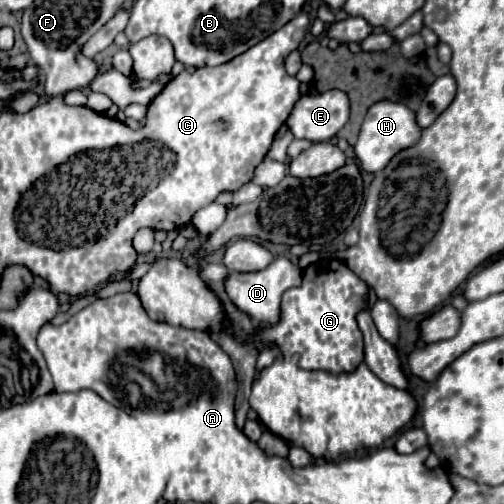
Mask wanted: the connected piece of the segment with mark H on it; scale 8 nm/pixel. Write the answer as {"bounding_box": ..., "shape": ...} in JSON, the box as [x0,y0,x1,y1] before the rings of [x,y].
{"bounding_box":[353,101,421,173],"shape":[[[377,101],[375,105],[369,107],[369,111],[365,113],[361,131],[359,131],[359,139],[357,139],[355,147],[353,147],[355,157],[357,157],[363,171],[367,171],[367,173],[383,171],[385,165],[389,163],[389,159],[397,151],[417,143],[417,139],[421,135],[421,129],[417,127],[413,115],[415,113],[409,107],[405,107],[403,103],[393,103],[393,101]]]}

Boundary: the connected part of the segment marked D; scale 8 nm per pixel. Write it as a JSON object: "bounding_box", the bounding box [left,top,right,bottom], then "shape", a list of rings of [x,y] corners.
{"bounding_box":[225,257,303,325],"shape":[[[277,257],[271,261],[269,267],[255,271],[255,273],[229,273],[229,279],[225,281],[225,289],[229,299],[237,303],[241,311],[251,315],[253,319],[267,323],[267,325],[277,325],[281,319],[281,297],[287,289],[299,287],[303,281],[299,265],[295,265],[287,257]]]}

